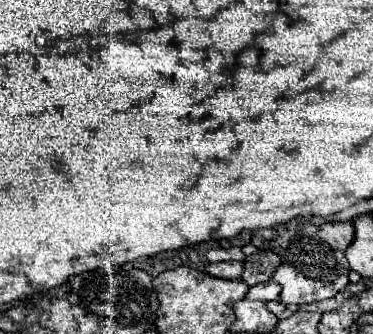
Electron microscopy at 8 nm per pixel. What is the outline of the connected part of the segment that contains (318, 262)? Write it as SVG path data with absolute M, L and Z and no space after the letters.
M295 219L293 223L287 223L285 227L271 227L271 229L253 231L251 233L251 243L255 247L275 251L281 257L281 265L273 275L273 281L277 281L283 287L281 303L303 305L303 303L313 303L313 301L335 297L349 283L349 271L351 269L349 269L349 263L345 259L345 249L353 241L353 235L355 235L355 227L351 225L351 221L347 221L347 223L325 223L325 225L315 227L313 223L309 223L305 219Z

